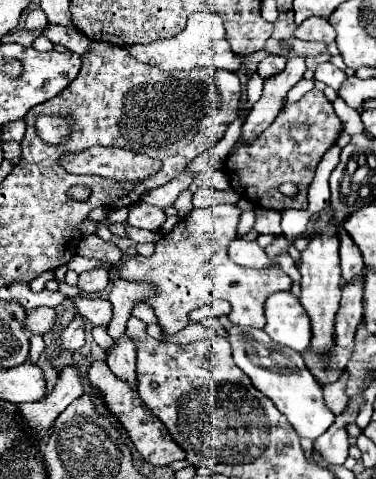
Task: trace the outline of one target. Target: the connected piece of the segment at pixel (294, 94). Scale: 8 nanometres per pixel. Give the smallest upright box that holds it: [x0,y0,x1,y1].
[284,78,314,105]

